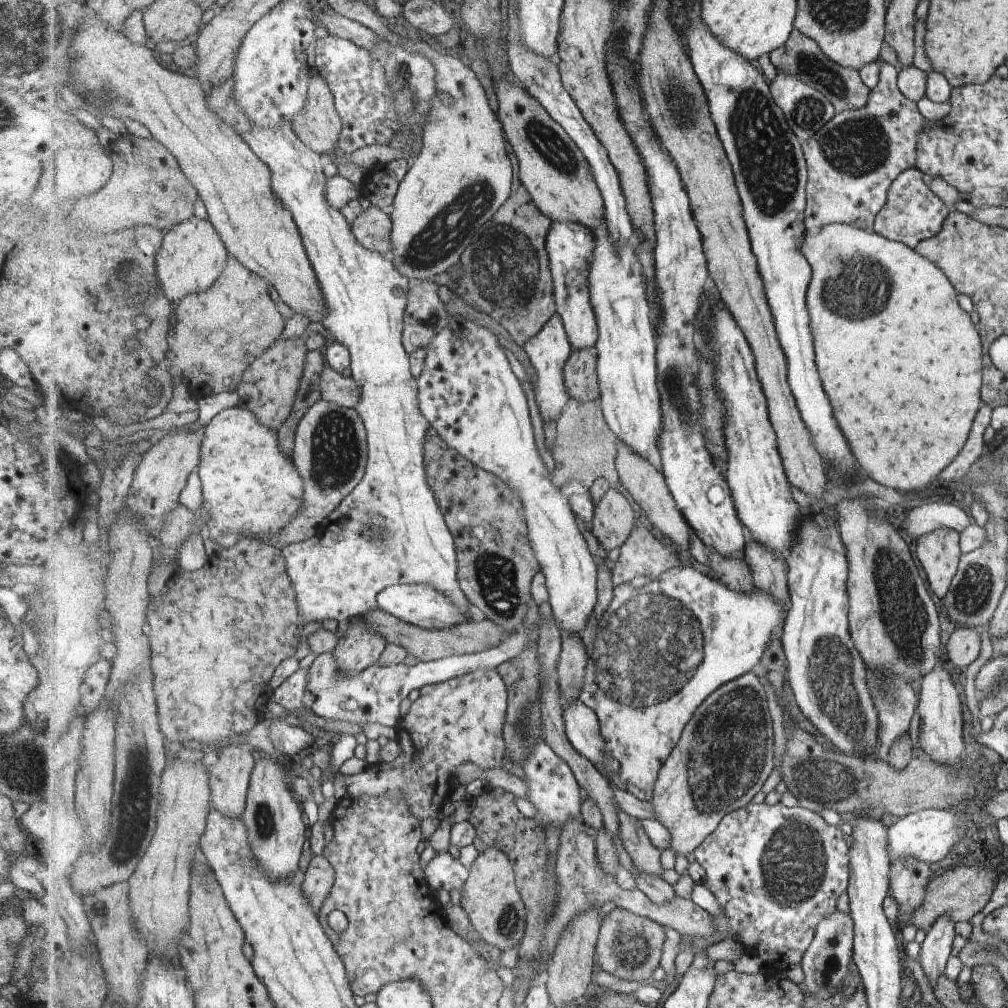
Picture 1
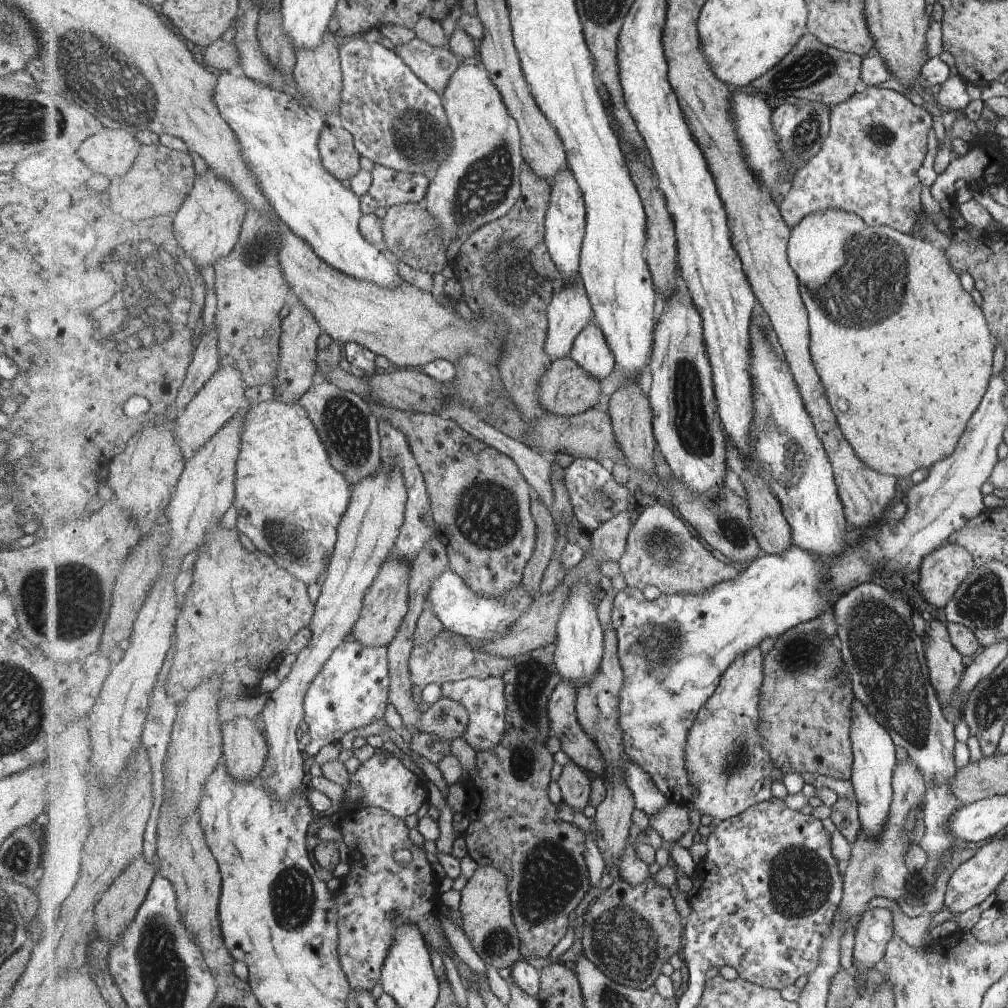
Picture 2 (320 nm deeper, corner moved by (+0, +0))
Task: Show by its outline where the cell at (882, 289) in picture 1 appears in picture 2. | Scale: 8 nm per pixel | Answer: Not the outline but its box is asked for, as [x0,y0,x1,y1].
[788,209,993,478]

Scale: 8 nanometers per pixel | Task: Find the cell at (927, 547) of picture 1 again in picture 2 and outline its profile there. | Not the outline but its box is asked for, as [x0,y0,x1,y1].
[918,541,974,612]

